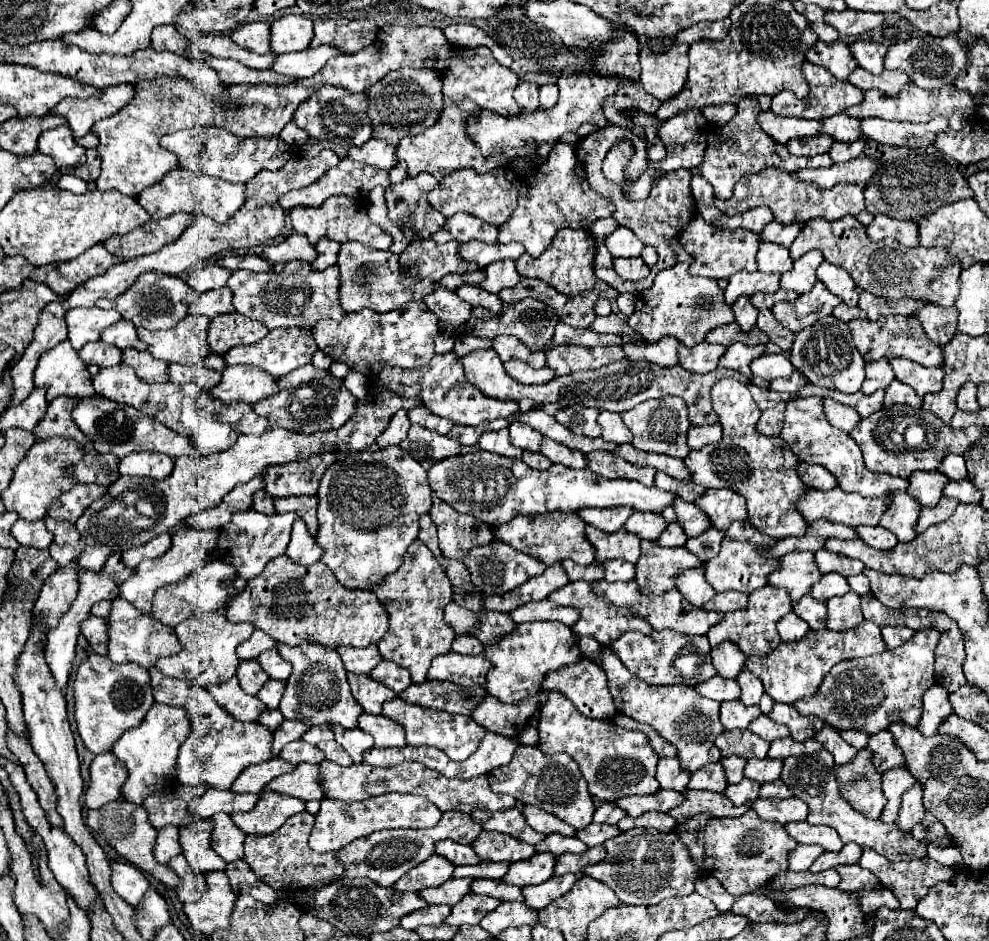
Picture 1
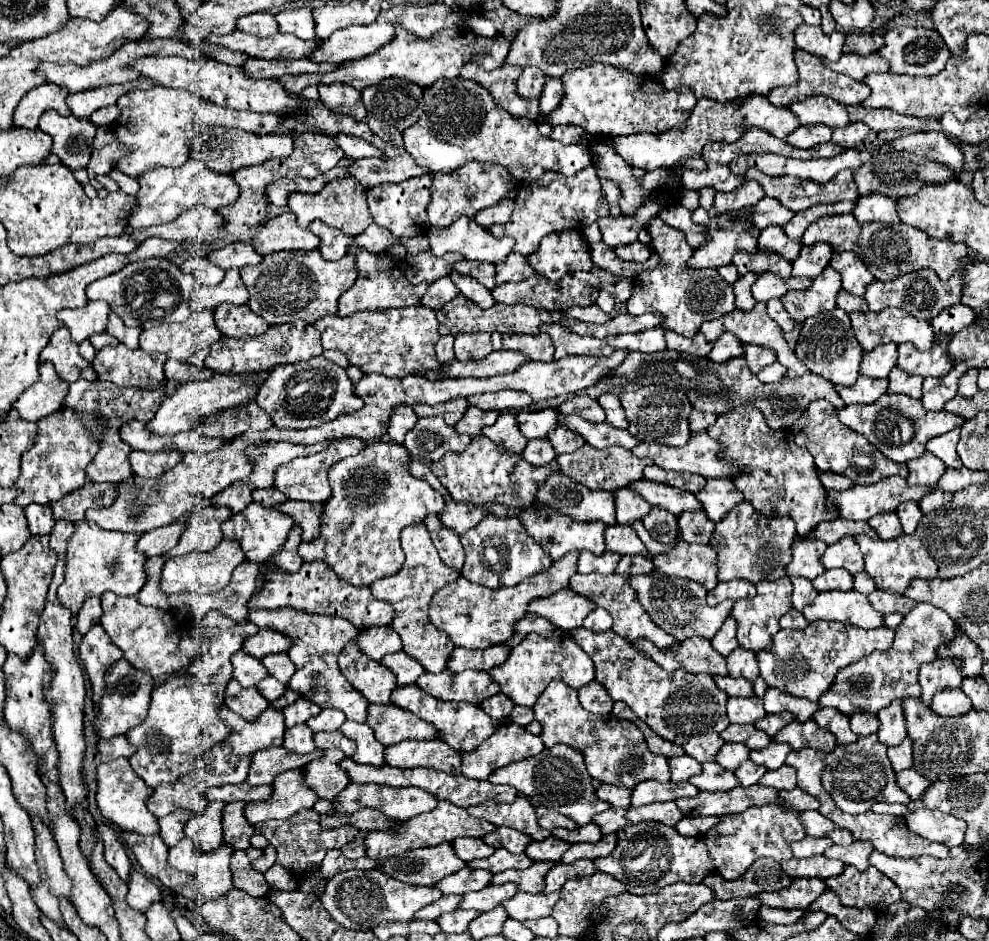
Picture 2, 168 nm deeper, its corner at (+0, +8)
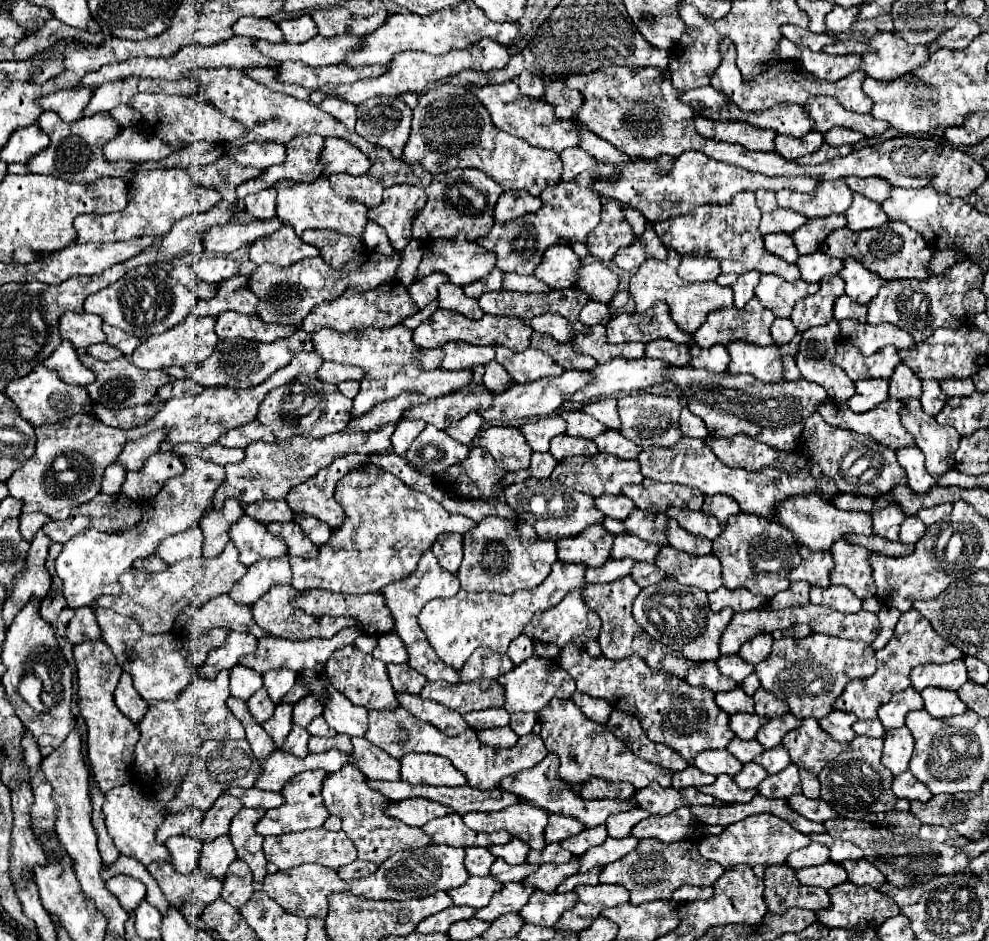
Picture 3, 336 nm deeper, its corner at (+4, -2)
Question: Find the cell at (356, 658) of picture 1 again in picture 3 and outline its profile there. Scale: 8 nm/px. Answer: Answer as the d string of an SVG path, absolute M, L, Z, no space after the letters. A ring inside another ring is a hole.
M383 634L377 638L377 646L373 650L373 656L377 660L383 662L393 662L393 664L401 664L407 662L407 652L403 642L397 638L397 634Z

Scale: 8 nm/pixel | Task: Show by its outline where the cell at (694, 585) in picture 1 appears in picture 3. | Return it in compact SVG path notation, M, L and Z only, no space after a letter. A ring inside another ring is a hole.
M663 546L653 564L663 570L667 578L685 586L697 586L705 592L713 592L721 586L721 562L713 554L691 558L673 546Z

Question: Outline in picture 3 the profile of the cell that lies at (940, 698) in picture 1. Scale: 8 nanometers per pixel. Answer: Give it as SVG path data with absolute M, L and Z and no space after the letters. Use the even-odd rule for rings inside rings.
M955 660L949 664L923 664L911 672L911 686L917 692L925 688L943 688L957 692L967 682L967 668L963 660Z

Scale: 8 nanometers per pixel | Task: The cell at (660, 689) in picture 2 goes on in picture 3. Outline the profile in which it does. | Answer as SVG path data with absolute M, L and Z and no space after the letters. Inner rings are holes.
M571 642L561 650L557 662L563 666L563 670L571 672L579 692L593 698L603 698L613 708L633 714L641 722L641 728L649 740L673 748L681 758L685 758L687 764L693 764L693 758L699 752L721 750L727 746L727 742L731 742L731 738L735 738L735 734L729 730L729 714L715 706L715 694L711 690L691 686L665 670L653 670L637 654L623 660L609 660L603 656L593 658L583 646Z

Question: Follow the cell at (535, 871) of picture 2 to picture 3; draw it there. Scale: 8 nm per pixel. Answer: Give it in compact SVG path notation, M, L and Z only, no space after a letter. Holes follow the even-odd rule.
M571 858L571 862L567 862L567 864L543 864L529 878L525 878L525 882L529 886L533 886L535 890L553 894L555 886L559 886L561 880L565 880L567 876L573 876L577 872L577 868L579 868L577 860L579 858Z

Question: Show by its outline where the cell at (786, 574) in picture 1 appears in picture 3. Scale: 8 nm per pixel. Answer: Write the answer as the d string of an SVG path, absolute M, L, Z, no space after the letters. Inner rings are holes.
M801 546L799 554L801 554L801 564L791 570L789 580L791 582L805 580L813 586L823 586L823 588L829 586L829 570L833 566L831 552L813 552Z

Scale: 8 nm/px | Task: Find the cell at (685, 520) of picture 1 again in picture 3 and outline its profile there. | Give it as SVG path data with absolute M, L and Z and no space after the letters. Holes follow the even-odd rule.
M669 520L667 524L667 540L673 548L691 556L707 556L711 552L711 540L683 530L675 520Z

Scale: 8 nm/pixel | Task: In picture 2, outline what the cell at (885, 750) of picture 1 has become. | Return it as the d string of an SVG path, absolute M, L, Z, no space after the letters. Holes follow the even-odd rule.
M893 700L887 708L883 708L883 712L877 714L879 716L879 740L885 746L897 746L903 742L903 738L907 736L907 724L905 724L905 716L903 716L903 706L901 700Z

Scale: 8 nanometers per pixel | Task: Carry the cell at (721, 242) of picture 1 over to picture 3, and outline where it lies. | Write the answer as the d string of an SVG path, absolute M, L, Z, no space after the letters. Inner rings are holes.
M683 258L679 266L679 276L685 282L707 282L715 280L721 274L719 260L715 258Z

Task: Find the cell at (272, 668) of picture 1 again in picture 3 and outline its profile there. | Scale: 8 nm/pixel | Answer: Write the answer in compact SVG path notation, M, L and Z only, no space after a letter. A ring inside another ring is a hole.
M279 668L279 670L269 670L263 674L263 682L265 682L265 688L269 692L269 698L273 702L279 704L279 700L293 688L293 684L297 682L297 674L293 670L285 670L285 668Z

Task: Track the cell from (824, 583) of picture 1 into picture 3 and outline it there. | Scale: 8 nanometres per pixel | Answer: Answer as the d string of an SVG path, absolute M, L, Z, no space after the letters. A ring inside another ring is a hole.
M827 586L827 588L811 588L811 604L825 604L839 612L857 612L861 608L861 600L851 594L847 586Z

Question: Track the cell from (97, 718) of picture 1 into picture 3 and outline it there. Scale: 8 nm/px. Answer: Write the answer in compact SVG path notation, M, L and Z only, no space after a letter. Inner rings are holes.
M127 672L121 674L121 680L113 692L115 696L115 704L117 708L131 720L131 722L139 722L145 714L147 714L147 708L145 708L145 700L139 698L139 692L133 688L133 682L131 682L131 676Z

